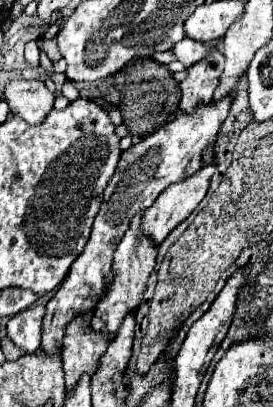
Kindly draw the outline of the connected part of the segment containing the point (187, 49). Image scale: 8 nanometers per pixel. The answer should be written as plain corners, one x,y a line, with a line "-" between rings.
182,39
180,43
174,45
174,53
176,53
176,59
180,63
184,63
184,67
192,67
194,63
206,59
206,55
210,55
212,47
206,45
206,43
198,43
194,39

